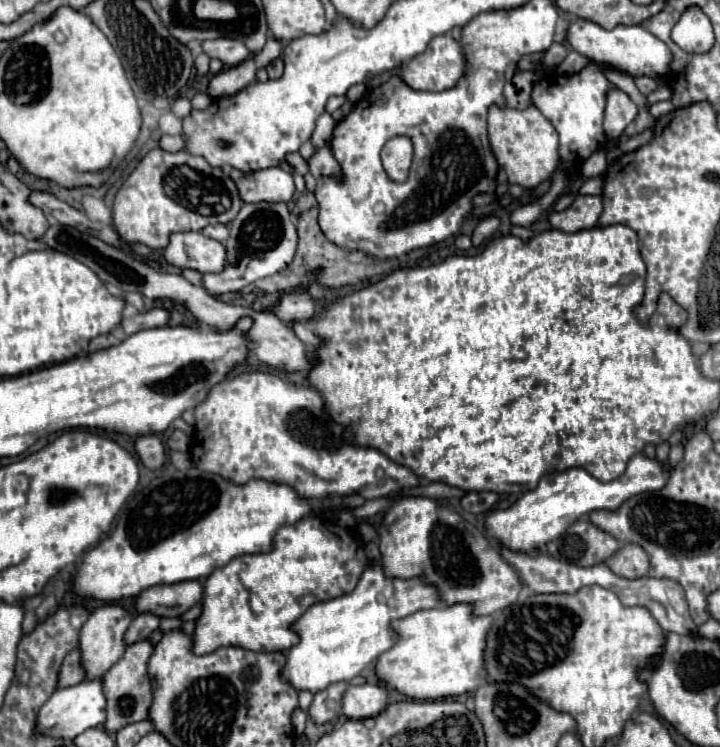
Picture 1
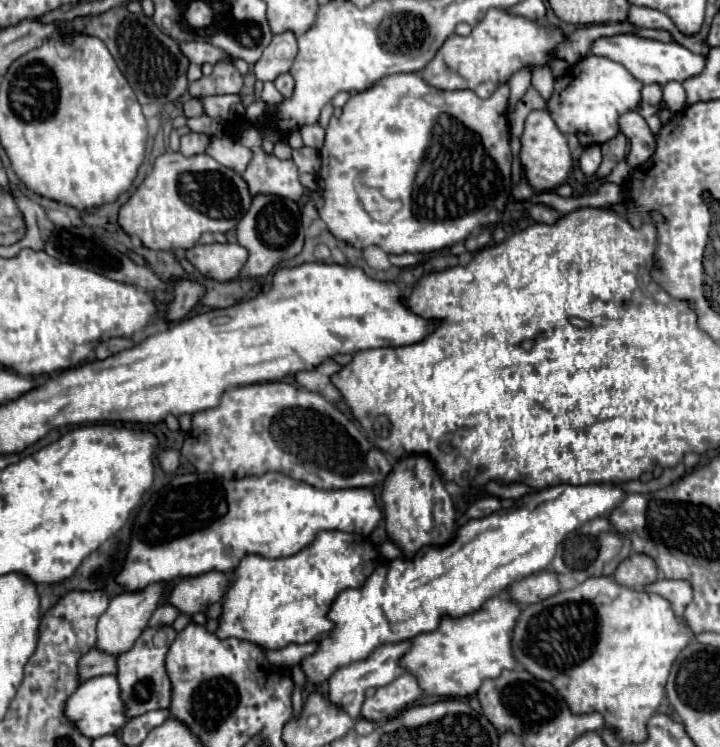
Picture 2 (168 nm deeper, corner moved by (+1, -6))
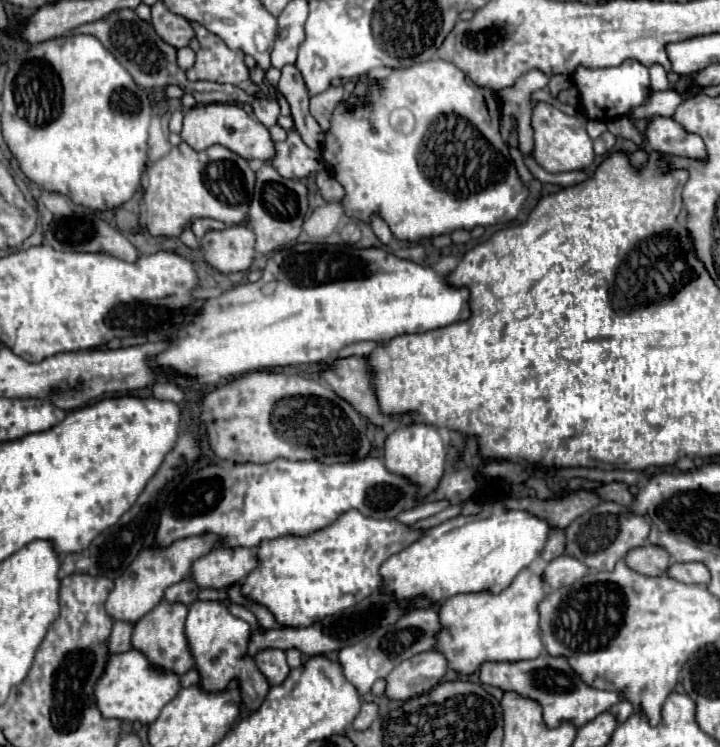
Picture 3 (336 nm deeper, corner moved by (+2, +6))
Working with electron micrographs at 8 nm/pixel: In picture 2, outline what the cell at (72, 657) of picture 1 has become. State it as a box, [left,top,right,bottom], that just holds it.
[79,648,117,680]

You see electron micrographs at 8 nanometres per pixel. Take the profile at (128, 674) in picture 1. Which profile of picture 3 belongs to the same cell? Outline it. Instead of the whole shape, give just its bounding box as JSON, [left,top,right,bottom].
[132,600,194,676]

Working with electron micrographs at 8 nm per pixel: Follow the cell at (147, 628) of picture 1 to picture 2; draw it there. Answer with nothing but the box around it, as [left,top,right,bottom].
[149,604,181,626]

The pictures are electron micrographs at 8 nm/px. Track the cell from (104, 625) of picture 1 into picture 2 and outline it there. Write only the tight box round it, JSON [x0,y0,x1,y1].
[97,582,167,656]

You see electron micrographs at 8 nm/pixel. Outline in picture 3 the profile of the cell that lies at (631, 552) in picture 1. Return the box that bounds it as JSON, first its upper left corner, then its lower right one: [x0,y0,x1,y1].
[624,544,670,576]

